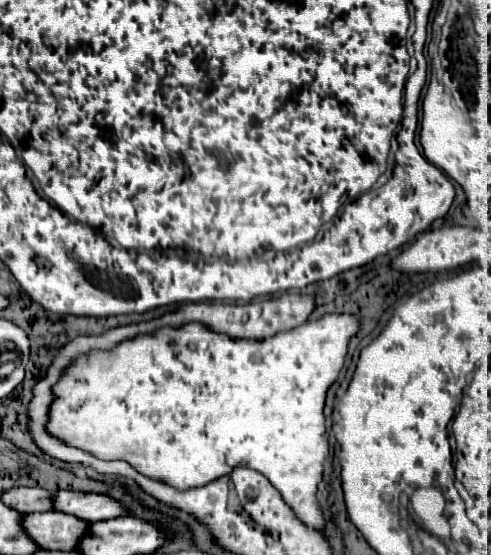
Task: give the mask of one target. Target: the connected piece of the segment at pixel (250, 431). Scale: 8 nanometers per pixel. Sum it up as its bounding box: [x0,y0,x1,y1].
[49,314,359,528]

